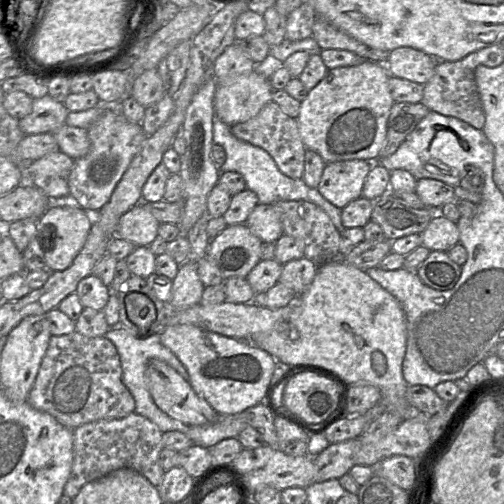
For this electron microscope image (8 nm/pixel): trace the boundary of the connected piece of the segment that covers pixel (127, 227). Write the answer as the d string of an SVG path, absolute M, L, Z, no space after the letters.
M139 203L122 216L117 236L134 243L137 247L149 247L158 236L160 224L152 213Z

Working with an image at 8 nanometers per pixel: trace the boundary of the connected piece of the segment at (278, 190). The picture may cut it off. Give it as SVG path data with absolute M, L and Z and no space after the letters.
M214 111L214 124L213 124L213 141L214 144L218 144L222 146L226 153L226 160L224 164L221 166L220 171L221 172L234 171L240 173L245 179L246 187L257 195L259 203L275 204L279 201L291 201L291 200L296 200L296 201L303 200L303 201L311 202L319 206L328 214L328 216L330 217L331 221L339 231L339 233L344 229L344 226L342 224L342 217L341 217L342 209L334 206L327 199L325 199L322 196L322 194L318 191L318 189L309 187L304 182L303 179L301 178L295 179L284 175L279 170L276 162L267 151L265 151L264 149L258 146L254 146L248 142L236 138L231 132L231 126L229 126L228 124L222 122L221 120L215 117L215 111Z

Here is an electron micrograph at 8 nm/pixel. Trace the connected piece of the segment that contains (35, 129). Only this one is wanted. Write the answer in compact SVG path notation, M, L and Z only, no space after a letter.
M46 95L33 99L32 112L19 120L19 128L24 135L54 133L66 124L68 114L63 103Z

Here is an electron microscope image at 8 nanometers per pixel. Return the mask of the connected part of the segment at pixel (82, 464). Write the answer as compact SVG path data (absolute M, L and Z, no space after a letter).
M136 412L121 419L99 420L77 427L73 430L72 470L63 494L74 499L85 484L121 468L133 469L159 487L166 472L159 464L160 451L164 448L162 435L155 423Z

